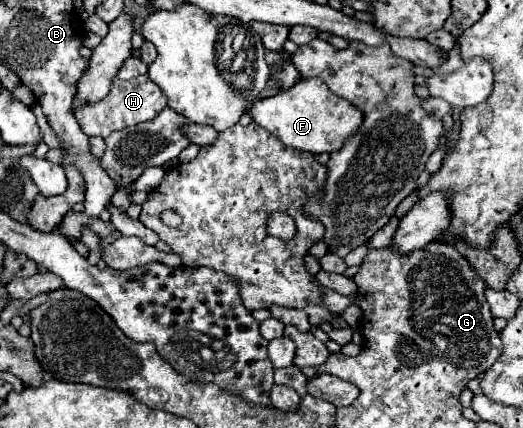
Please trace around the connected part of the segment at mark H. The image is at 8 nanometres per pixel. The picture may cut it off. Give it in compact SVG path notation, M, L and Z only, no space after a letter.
M137 76L133 80L115 78L109 94L103 100L75 106L75 118L87 136L107 138L115 130L123 130L127 126L135 126L135 124L155 118L165 106L167 106L167 98L163 96L161 88L153 84L147 76Z

